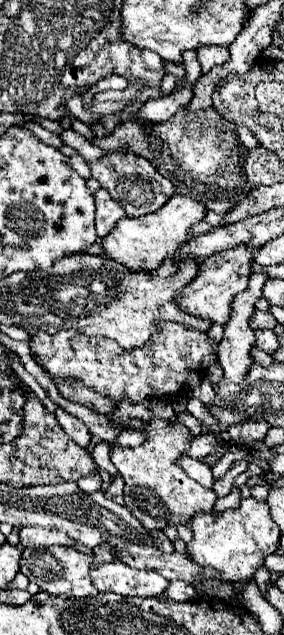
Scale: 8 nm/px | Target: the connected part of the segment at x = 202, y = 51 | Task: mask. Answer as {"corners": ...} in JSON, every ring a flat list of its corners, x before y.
{"corners":[[204,46,198,48,198,60,202,64,202,74,208,74,214,66,220,66,228,60,228,48,220,48,220,46]]}

